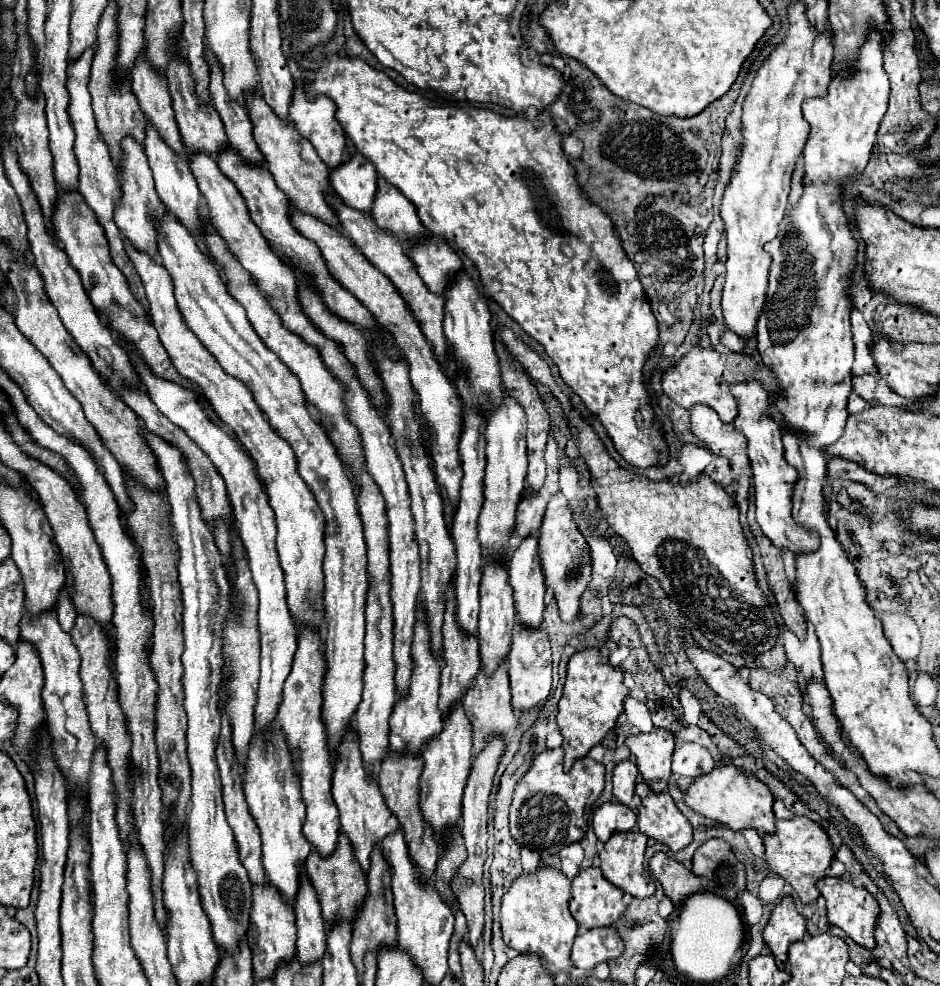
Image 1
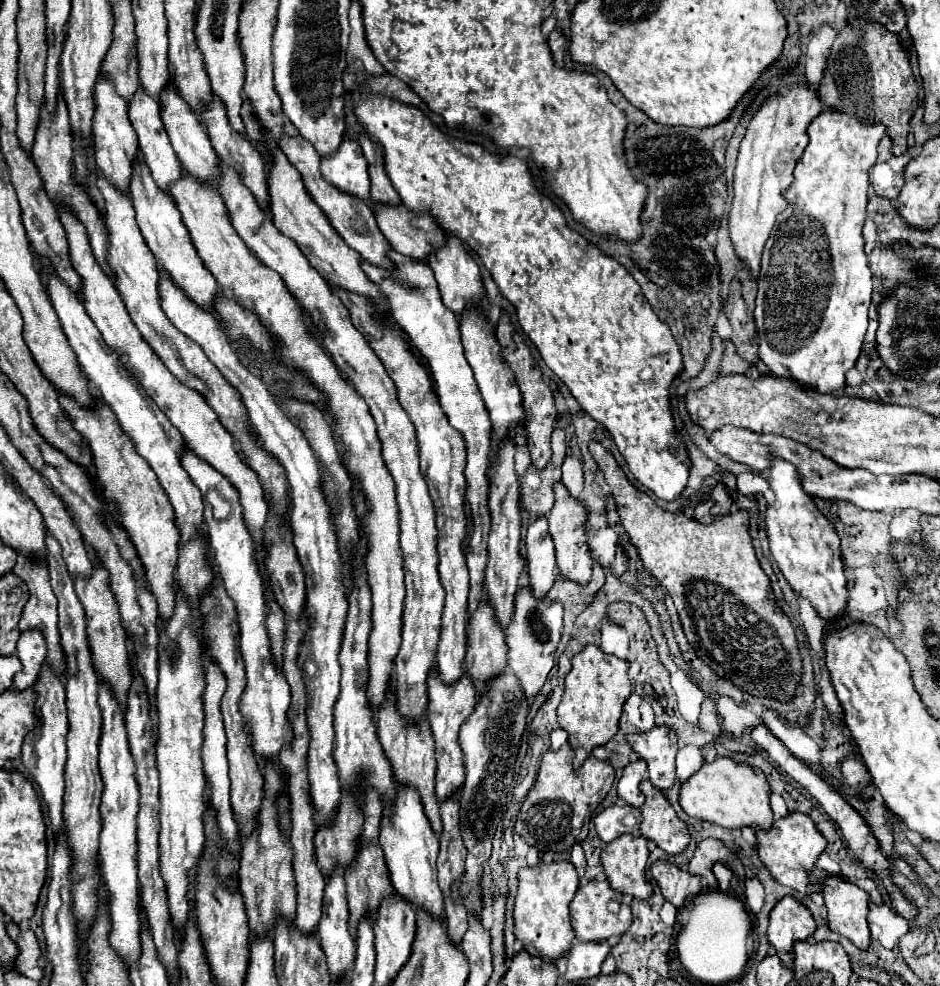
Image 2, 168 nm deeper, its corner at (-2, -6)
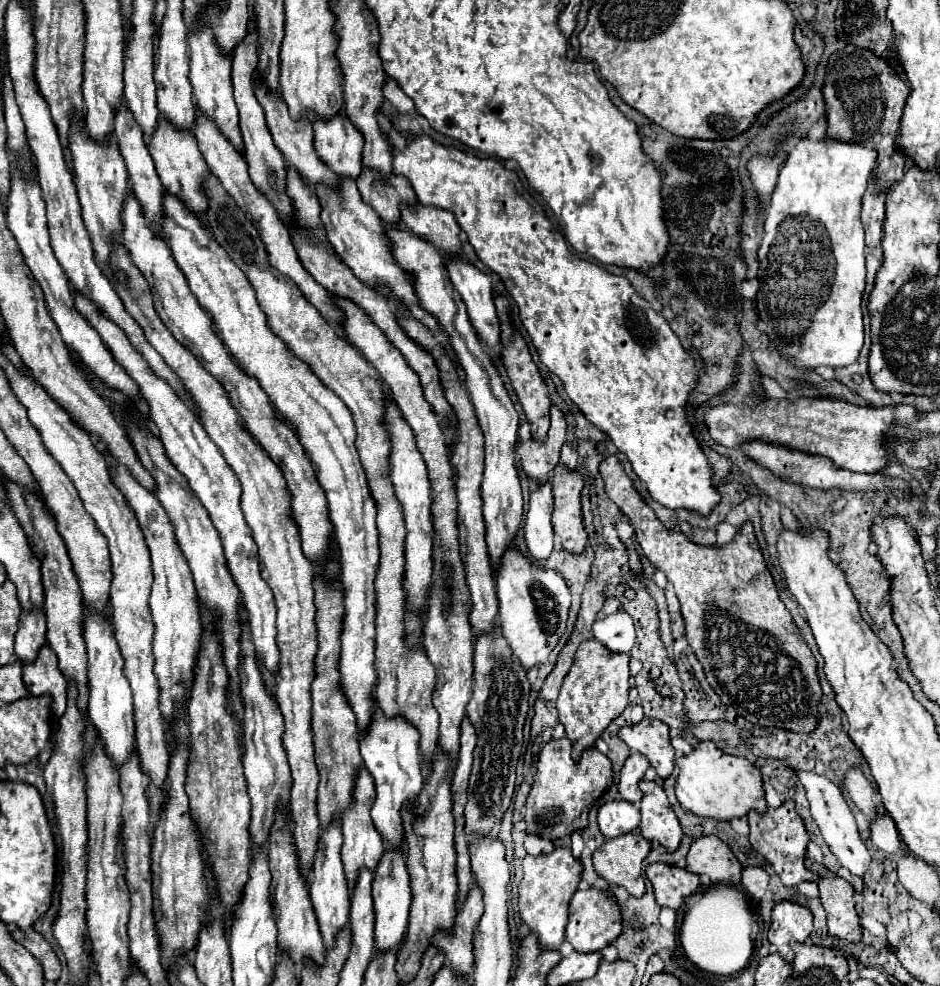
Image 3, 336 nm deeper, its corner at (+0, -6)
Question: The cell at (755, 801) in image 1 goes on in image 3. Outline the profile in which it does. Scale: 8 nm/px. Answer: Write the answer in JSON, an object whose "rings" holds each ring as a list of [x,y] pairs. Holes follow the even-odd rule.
{"rings":[[[705,740],[699,742],[691,754],[677,760],[677,766],[679,776],[675,782],[675,794],[685,810],[697,816],[727,822],[733,818],[747,816],[749,810],[755,810],[759,814],[767,812],[761,772],[747,758],[725,754],[711,740]]]}

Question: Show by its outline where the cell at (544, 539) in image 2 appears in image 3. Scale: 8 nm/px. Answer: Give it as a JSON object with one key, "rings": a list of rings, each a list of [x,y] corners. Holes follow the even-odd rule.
{"rings":[[[547,482],[531,494],[529,512],[525,520],[525,542],[531,556],[537,562],[545,562],[553,552],[551,512],[553,512],[553,496],[551,484]]]}

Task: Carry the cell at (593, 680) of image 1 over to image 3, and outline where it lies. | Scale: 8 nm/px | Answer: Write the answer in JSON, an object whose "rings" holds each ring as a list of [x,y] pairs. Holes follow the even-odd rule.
{"rings":[[[587,640],[579,646],[575,654],[575,662],[569,674],[563,680],[559,698],[557,698],[557,712],[559,722],[565,726],[565,734],[573,744],[573,758],[579,760],[581,752],[591,748],[595,740],[603,734],[603,730],[615,720],[625,706],[629,692],[629,656],[613,654],[605,650],[597,640]]]}

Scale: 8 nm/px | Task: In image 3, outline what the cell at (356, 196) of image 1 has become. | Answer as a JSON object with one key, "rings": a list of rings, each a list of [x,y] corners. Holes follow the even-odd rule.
{"rings":[[[335,116],[329,122],[315,120],[313,130],[315,130],[317,156],[337,176],[357,180],[363,172],[361,132],[347,118],[341,118],[341,116]]]}

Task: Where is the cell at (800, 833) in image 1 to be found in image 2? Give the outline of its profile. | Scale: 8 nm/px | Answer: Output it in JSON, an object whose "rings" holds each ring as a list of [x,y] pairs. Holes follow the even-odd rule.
{"rings":[[[789,812],[787,816],[775,820],[769,830],[755,828],[755,836],[757,836],[757,852],[759,852],[759,858],[769,868],[769,872],[773,874],[773,878],[779,884],[783,884],[787,888],[793,888],[793,890],[797,890],[801,894],[811,894],[809,872],[813,870],[819,854],[827,846],[827,840],[815,828],[813,820],[807,814]]]}

